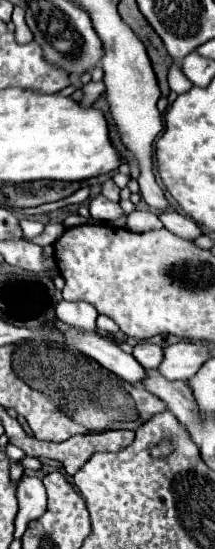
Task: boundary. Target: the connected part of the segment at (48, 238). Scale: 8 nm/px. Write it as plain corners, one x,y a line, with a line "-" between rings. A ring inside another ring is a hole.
45,224
45,230
39,234
39,236
35,236
35,238
29,238
31,242
35,242
35,244
39,244
39,246
51,246
51,244
55,244
55,240
63,234
63,230
65,230
65,226
63,224

